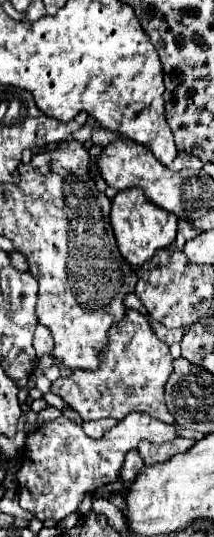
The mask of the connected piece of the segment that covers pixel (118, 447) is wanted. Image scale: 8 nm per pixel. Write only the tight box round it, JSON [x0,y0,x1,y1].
[16,413,176,521]

